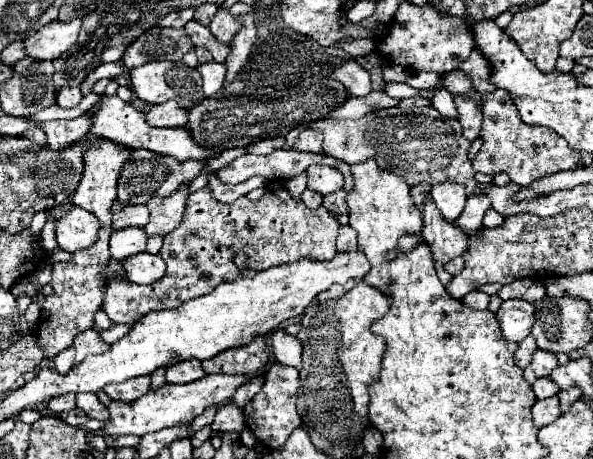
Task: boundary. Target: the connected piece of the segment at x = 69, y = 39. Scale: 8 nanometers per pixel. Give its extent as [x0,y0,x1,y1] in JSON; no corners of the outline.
[24,18,82,60]

